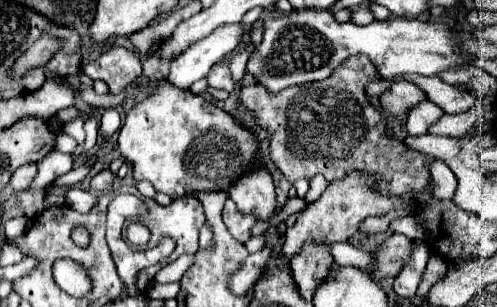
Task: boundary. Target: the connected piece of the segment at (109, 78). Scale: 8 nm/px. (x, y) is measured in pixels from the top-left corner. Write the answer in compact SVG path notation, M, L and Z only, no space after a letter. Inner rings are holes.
M111 47L95 61L83 65L83 73L92 80L105 81L111 93L117 93L141 77L141 61L125 47Z

